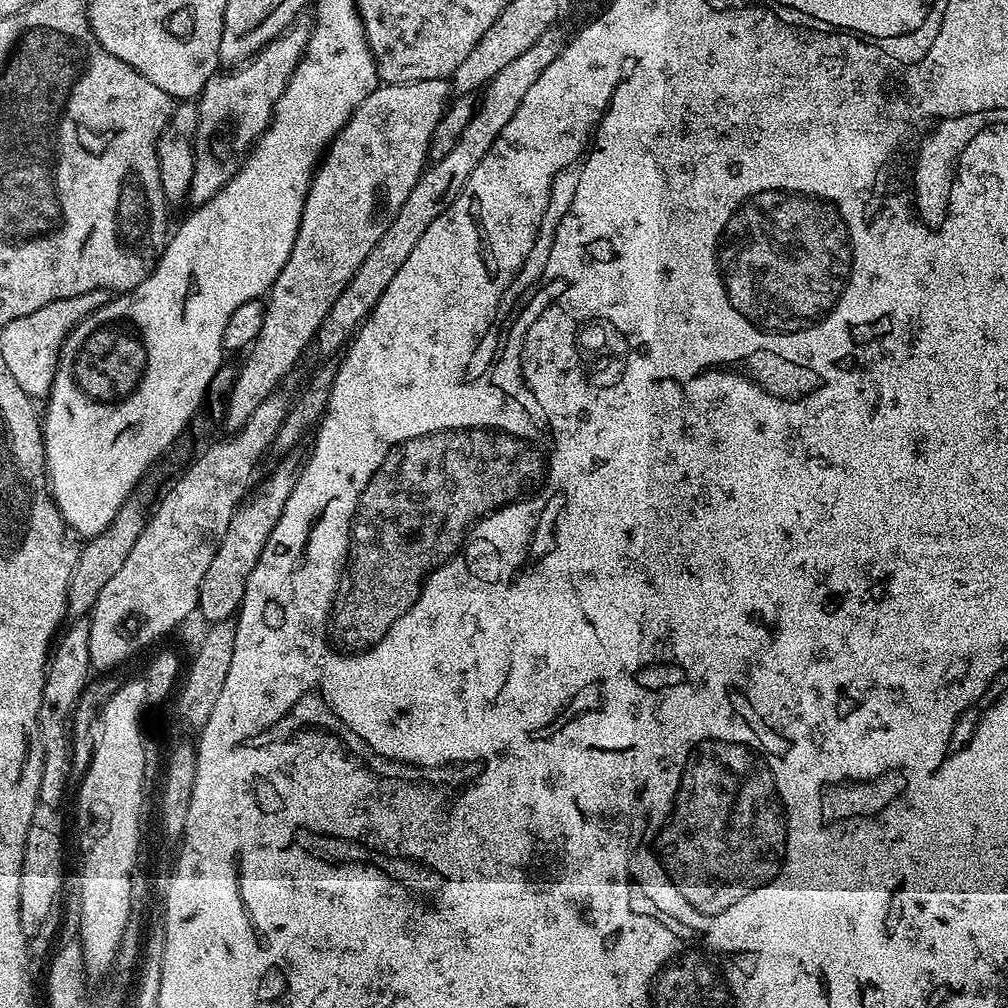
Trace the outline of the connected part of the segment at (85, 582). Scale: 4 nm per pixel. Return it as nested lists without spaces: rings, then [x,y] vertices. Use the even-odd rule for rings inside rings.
[[[140,490],[133,492],[127,502],[118,510],[118,514],[114,514],[114,522],[110,522],[110,526],[106,526],[106,530],[102,530],[102,534],[91,537],[85,543],[88,544],[85,548],[79,549],[68,587],[69,617],[84,618],[91,613],[94,602],[98,602],[98,594],[102,594],[102,586],[106,586],[106,582],[110,582],[110,578],[114,578],[114,574],[118,574],[118,570],[122,567],[122,562],[126,562],[130,550],[134,550],[134,542],[138,542],[138,534],[142,534],[144,529],[146,519],[144,507],[148,503],[150,503],[149,505],[153,503],[151,494],[142,492]]]

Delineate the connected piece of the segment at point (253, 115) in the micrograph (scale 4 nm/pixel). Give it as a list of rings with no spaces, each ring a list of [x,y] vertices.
[[[293,24],[235,70],[221,71],[210,82],[206,82],[198,97],[200,117],[196,137],[192,140],[194,174],[187,199],[193,200],[193,205],[205,204],[227,186],[230,178],[240,171],[244,157],[252,151],[256,141],[268,128],[278,98],[283,94],[308,44],[310,32],[302,24]]]

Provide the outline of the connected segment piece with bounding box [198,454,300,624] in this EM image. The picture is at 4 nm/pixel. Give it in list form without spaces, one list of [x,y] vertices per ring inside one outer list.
[[[292,454],[285,455],[281,459],[284,461],[269,474],[268,480],[262,481],[260,485],[257,483],[251,495],[237,507],[230,518],[230,526],[210,561],[210,567],[202,577],[198,612],[205,616],[208,624],[231,621],[239,613],[240,603],[246,594],[246,582],[254,566],[258,566],[258,558],[266,546],[266,538],[270,538],[270,530],[274,530],[278,518],[282,518],[286,498],[294,494],[294,486],[300,477],[298,460],[296,464],[294,457]]]

